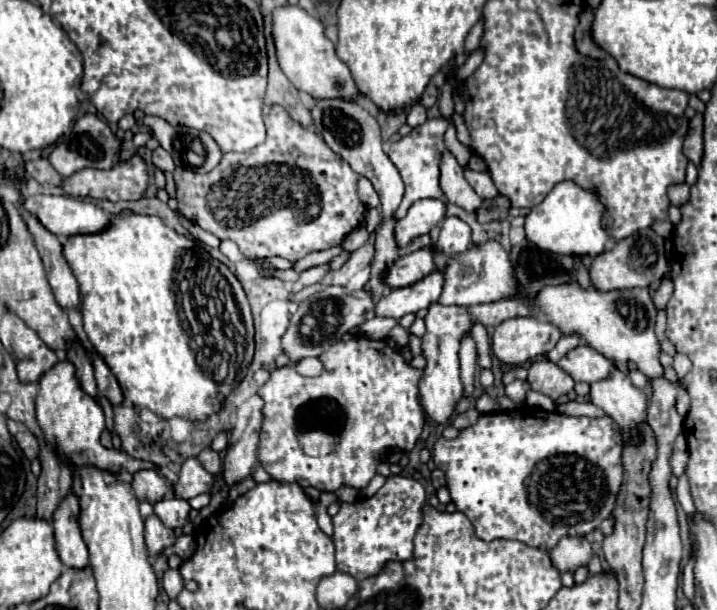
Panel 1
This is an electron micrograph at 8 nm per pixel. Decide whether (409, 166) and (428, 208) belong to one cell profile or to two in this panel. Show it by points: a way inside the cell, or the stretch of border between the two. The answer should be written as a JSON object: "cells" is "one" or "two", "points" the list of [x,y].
{"cells":"two","points":[[397,220],[404,218],[410,206],[418,200],[423,200],[424,198],[444,198]]}

